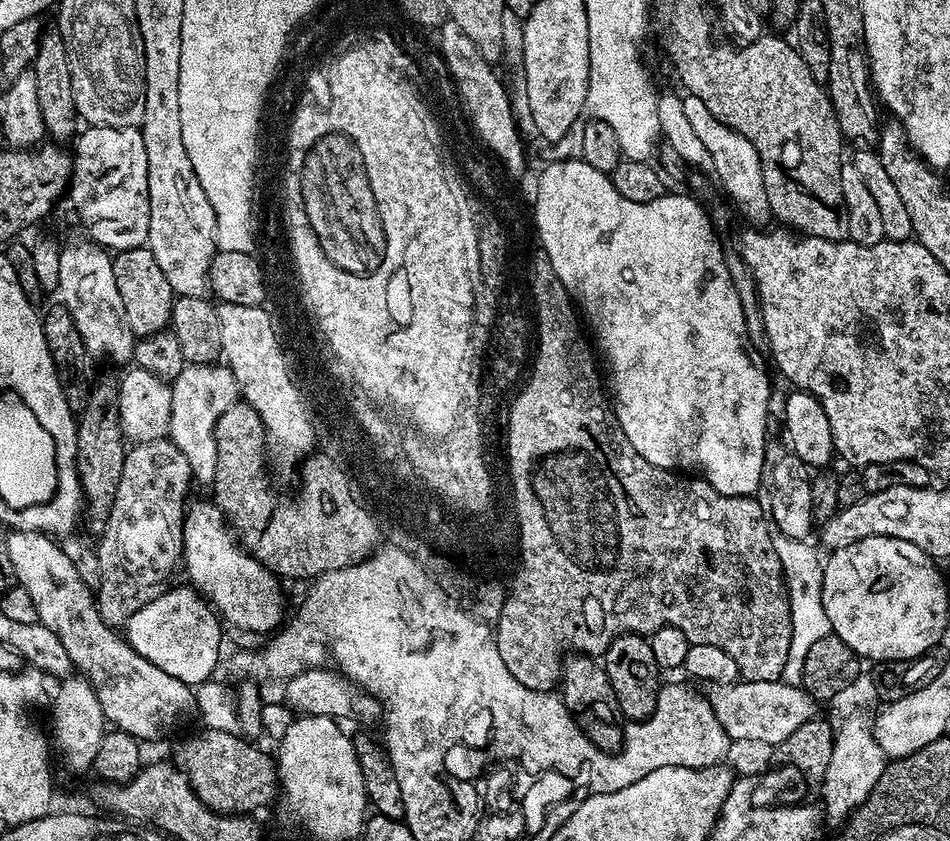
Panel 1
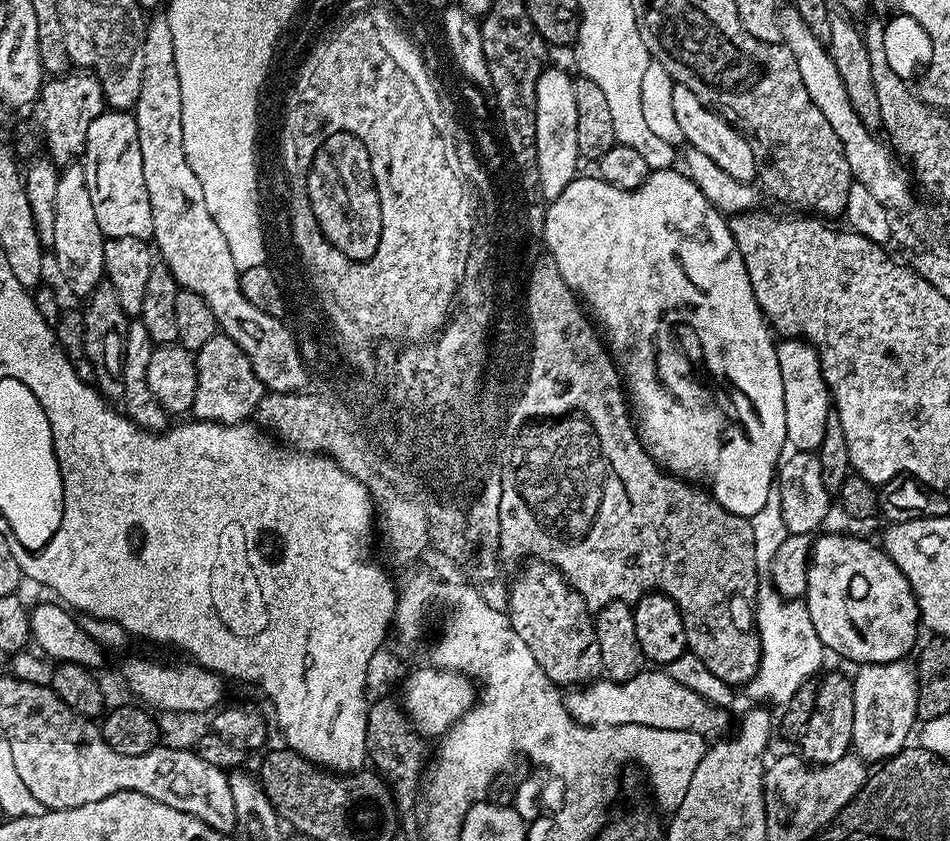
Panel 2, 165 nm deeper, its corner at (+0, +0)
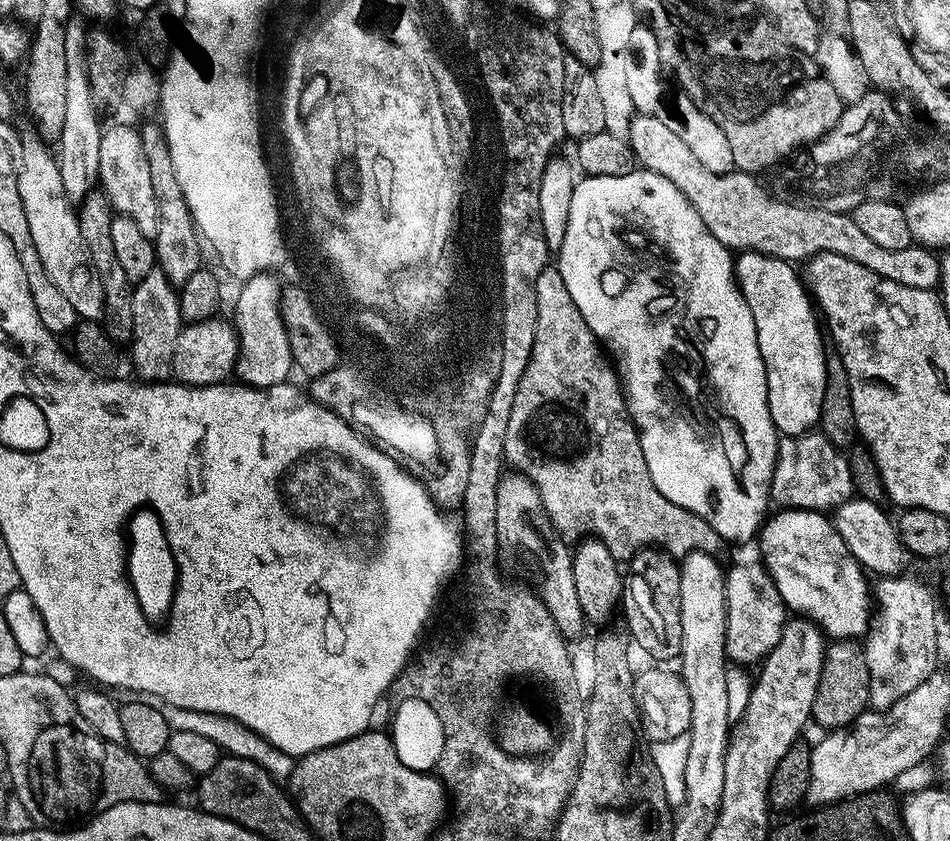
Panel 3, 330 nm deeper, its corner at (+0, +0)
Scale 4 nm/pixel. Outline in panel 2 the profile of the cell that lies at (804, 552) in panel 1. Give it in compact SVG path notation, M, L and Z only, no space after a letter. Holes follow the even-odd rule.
M772 485L765 505L758 510L756 515L749 517L749 520L754 533L756 571L757 575L761 577L757 583L754 597L754 623L760 638L760 662L758 674L744 686L744 692L752 699L753 703L774 702L777 706L783 706L788 704L799 686L821 671L820 666L824 656L826 657L826 649L821 639L818 638L817 631L810 619L807 603L796 598L785 599L775 590L769 578L774 554L789 536L782 519L779 485Z

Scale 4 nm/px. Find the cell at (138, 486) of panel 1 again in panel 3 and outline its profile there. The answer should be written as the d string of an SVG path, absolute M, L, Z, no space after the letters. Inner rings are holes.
M158 270L146 274L146 278L135 281L132 290L132 368L136 371L135 379L149 384L167 381L172 376L172 358L174 342L182 327L180 319L180 297L177 289Z

